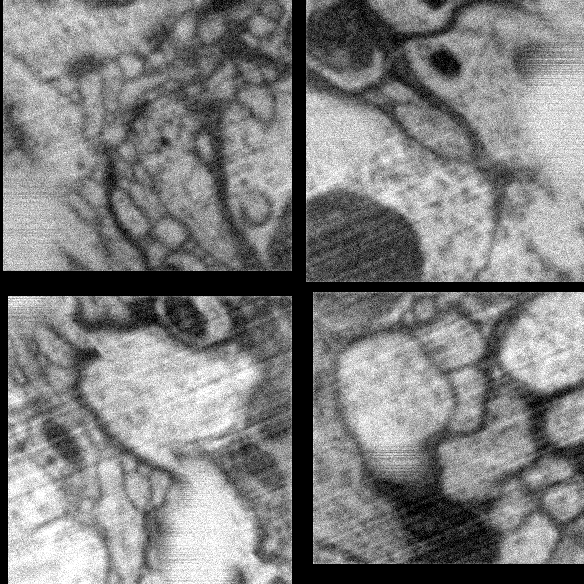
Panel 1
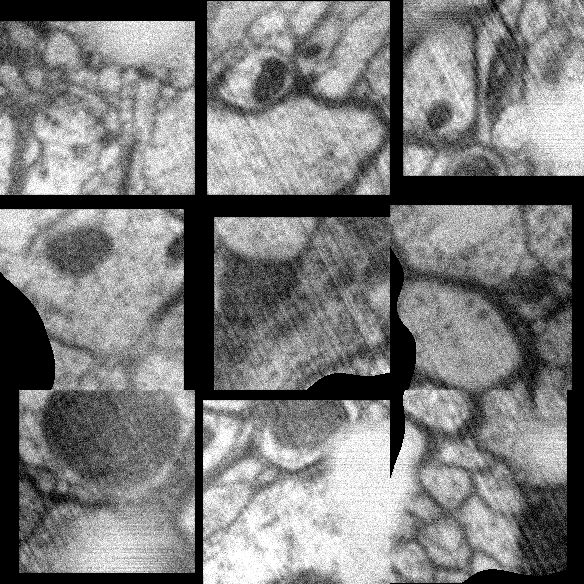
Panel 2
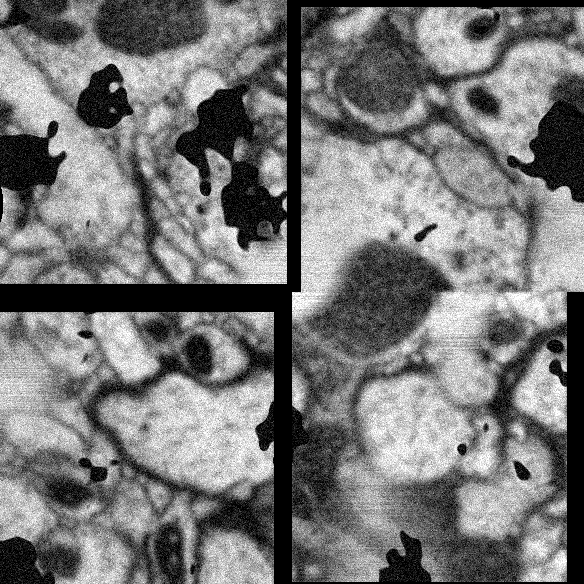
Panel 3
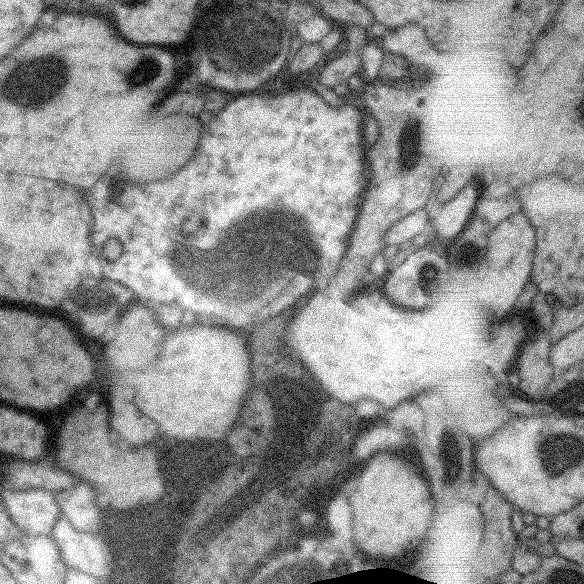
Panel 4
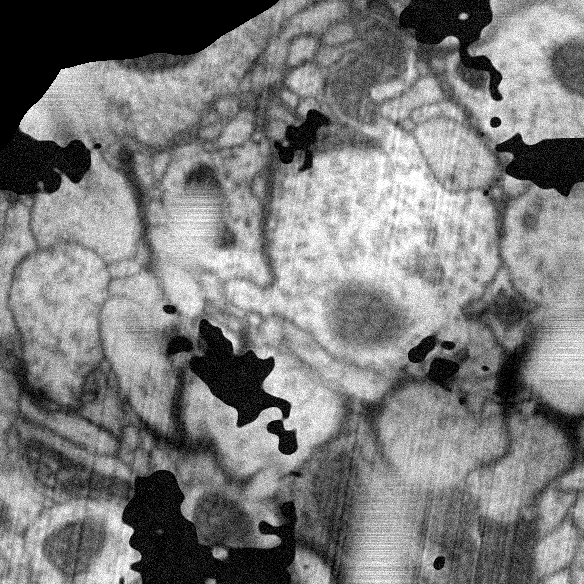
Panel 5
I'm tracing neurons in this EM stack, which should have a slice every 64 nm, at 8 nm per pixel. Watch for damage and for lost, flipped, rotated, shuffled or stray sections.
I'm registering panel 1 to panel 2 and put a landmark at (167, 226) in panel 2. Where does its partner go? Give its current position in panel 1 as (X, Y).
(459, 39)

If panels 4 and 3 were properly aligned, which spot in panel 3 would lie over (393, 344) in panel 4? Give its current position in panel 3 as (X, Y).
(215, 430)

